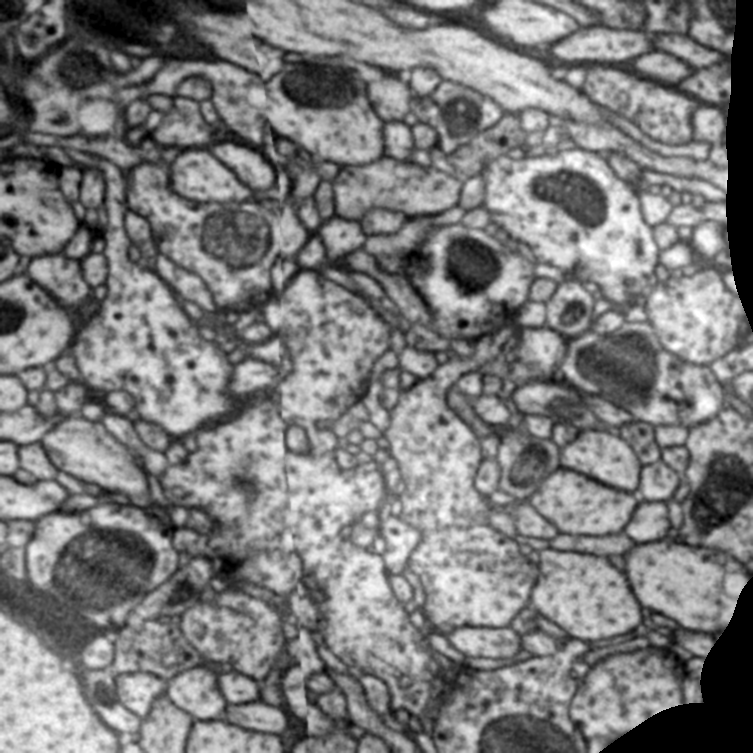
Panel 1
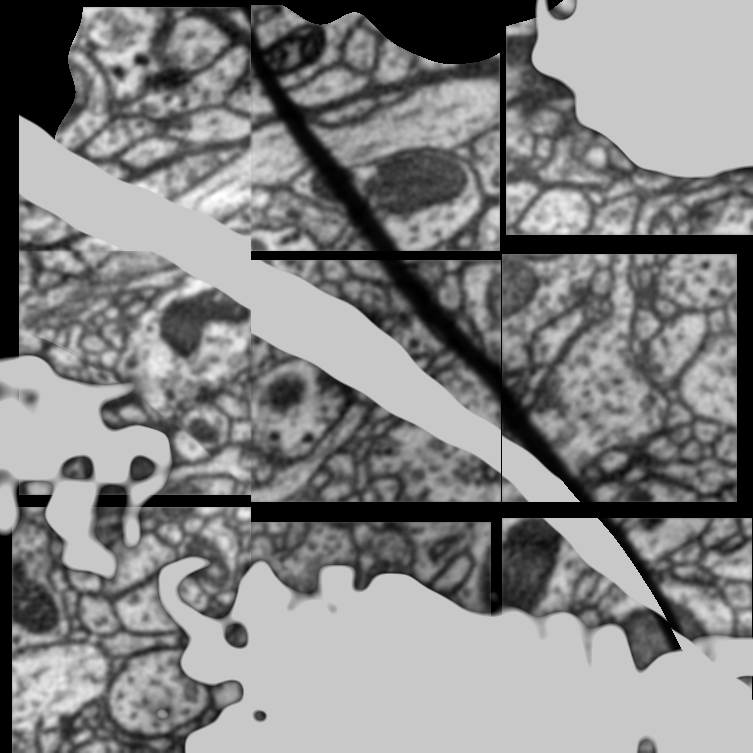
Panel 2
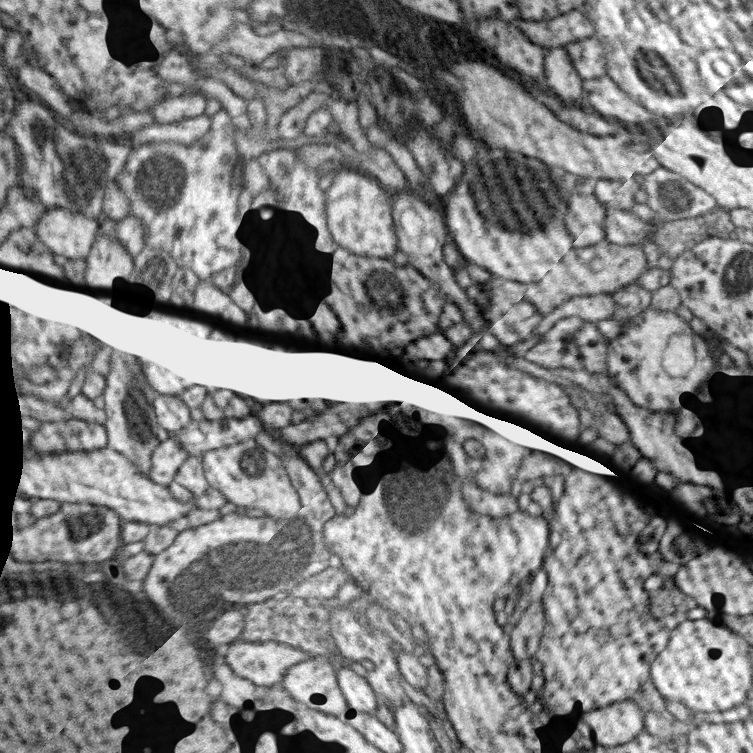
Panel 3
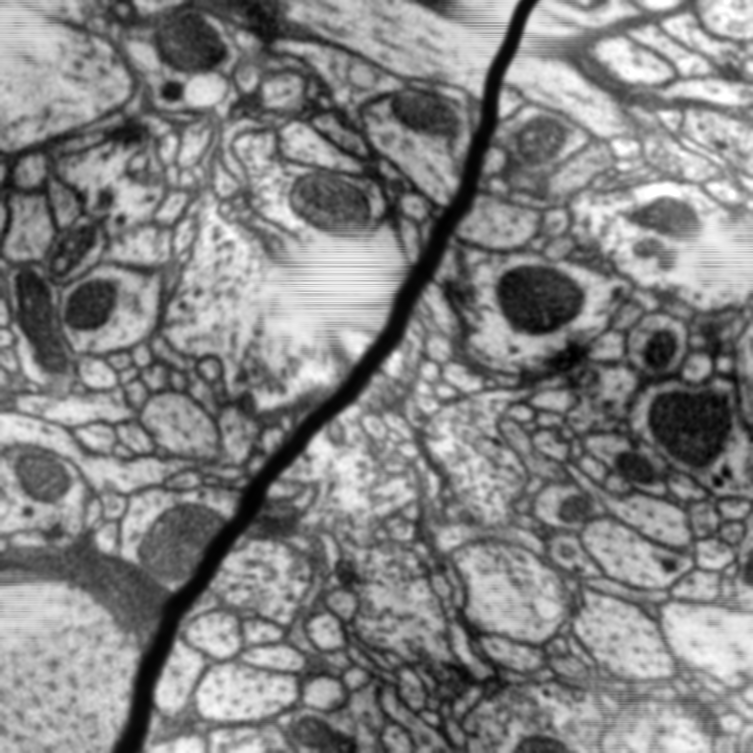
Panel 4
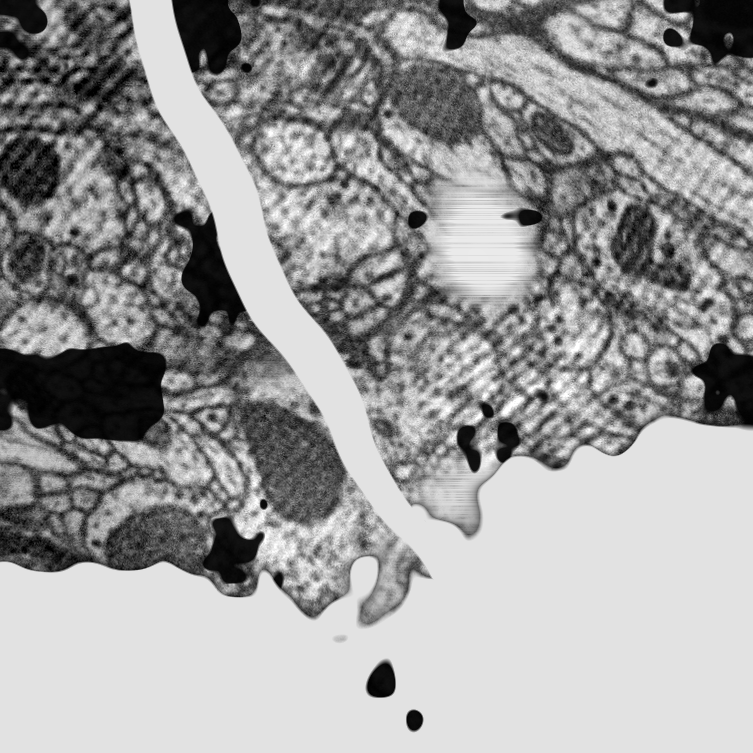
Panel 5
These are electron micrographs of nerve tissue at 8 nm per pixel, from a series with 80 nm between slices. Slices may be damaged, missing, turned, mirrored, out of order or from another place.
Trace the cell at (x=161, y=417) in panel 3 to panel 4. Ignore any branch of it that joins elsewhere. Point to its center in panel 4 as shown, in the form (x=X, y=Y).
(x=97, y=374)

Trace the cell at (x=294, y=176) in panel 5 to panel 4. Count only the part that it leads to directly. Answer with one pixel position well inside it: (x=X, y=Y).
(x=301, y=143)

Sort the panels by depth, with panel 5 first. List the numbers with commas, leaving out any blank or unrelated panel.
5, 3, 2, 1, 4

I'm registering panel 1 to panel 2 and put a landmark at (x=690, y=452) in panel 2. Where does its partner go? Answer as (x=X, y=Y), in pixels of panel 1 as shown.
(x=52, y=400)

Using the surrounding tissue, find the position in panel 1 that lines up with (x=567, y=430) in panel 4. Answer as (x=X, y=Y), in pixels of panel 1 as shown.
(x=507, y=390)

